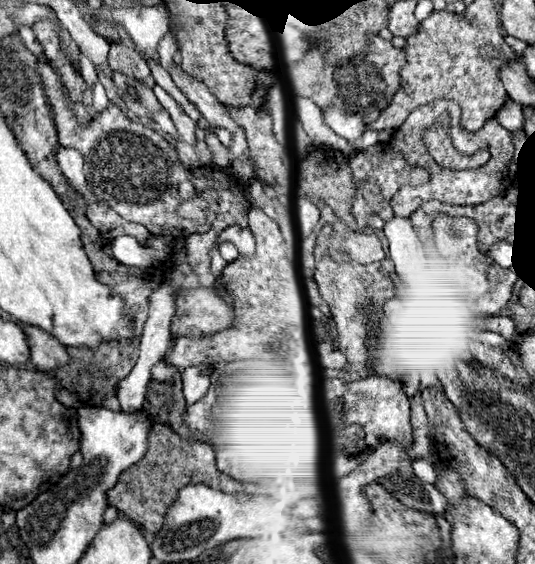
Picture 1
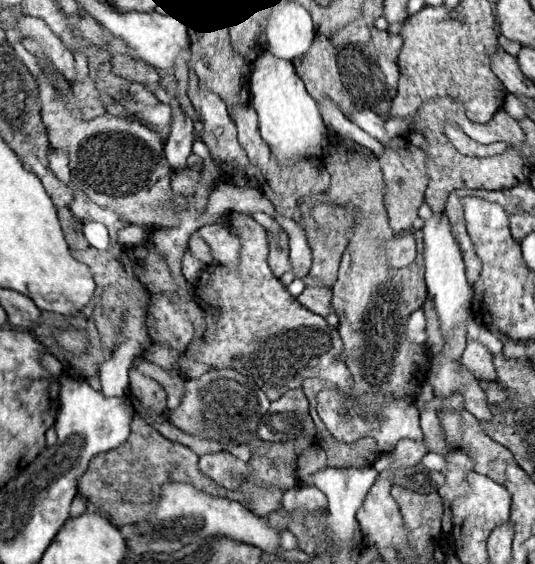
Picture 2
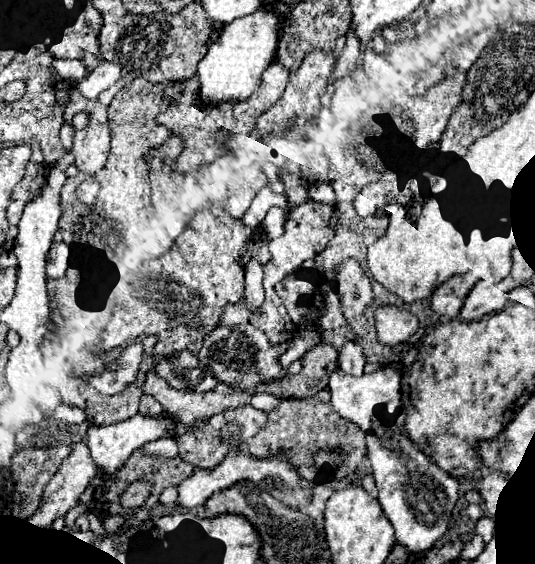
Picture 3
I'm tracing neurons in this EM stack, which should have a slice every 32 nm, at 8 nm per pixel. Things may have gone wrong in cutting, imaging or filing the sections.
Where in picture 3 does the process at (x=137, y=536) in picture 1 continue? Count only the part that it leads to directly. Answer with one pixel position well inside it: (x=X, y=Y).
(x=359, y=537)

